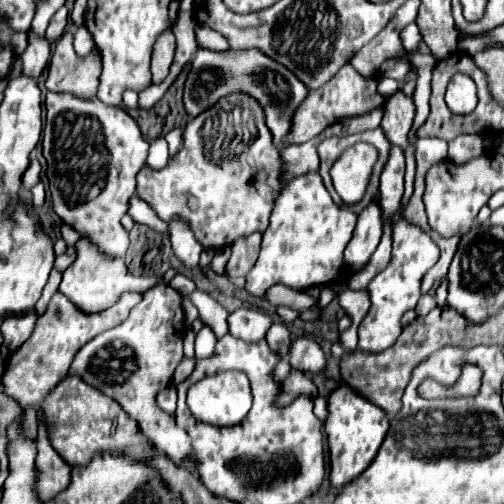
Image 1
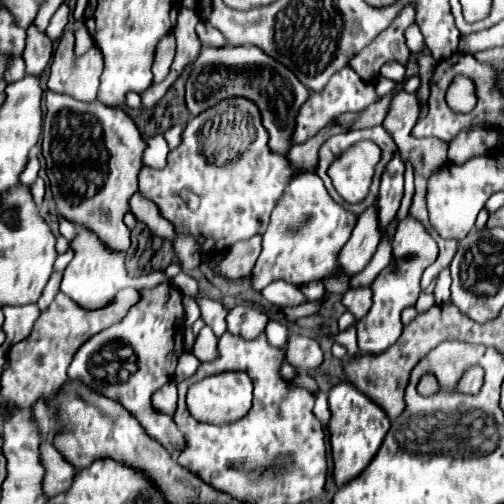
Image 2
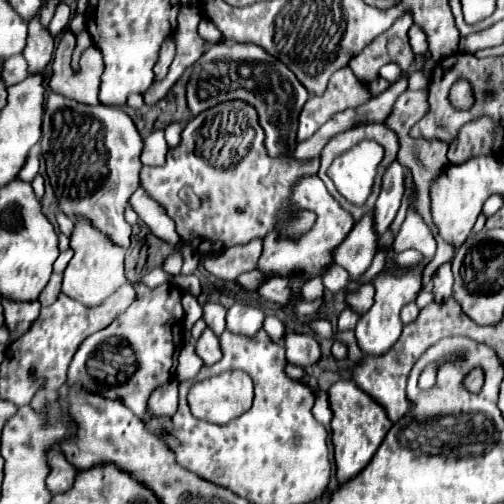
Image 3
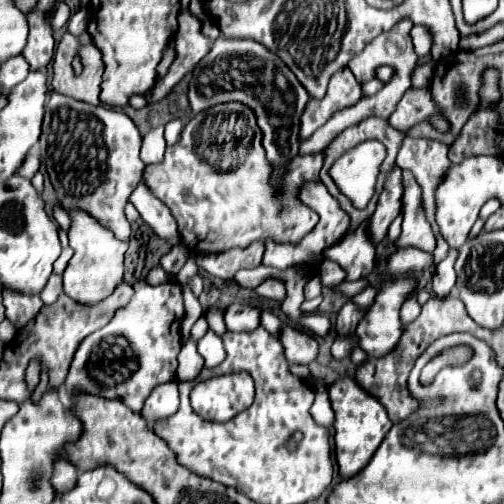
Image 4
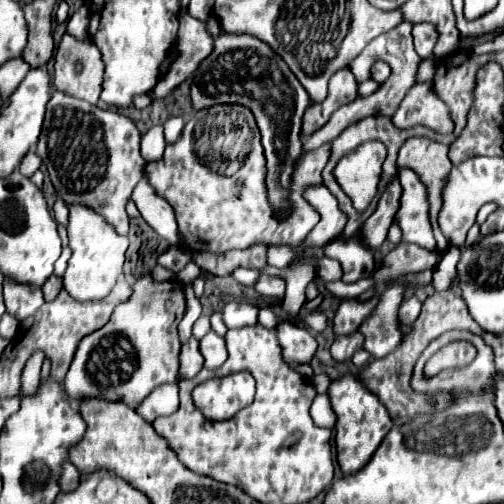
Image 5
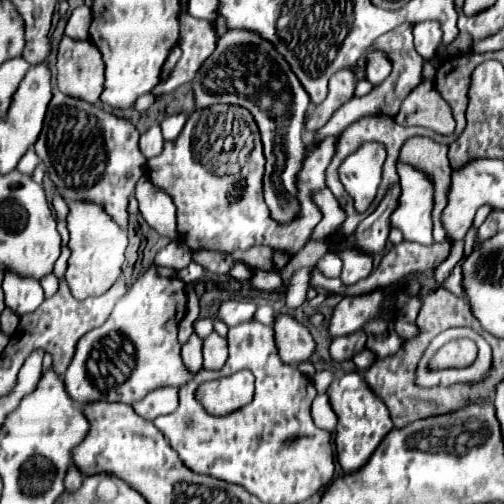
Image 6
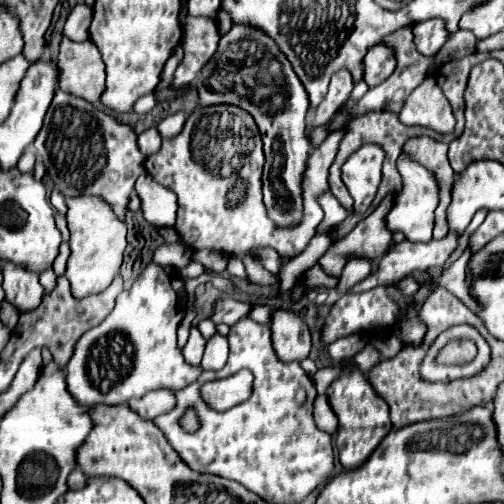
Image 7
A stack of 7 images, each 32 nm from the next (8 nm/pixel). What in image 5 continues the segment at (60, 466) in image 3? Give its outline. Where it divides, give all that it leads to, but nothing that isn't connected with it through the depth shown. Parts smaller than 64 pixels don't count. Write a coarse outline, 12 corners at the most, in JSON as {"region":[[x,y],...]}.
{"region":[[70,462],[60,468],[58,486],[72,492],[78,486],[76,468]]}

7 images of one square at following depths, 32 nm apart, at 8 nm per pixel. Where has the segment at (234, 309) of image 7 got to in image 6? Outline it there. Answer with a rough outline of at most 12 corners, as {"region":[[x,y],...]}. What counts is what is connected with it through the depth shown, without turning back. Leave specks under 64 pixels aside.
{"region":[[222,302],[220,320],[228,328],[252,322],[254,302]]}

